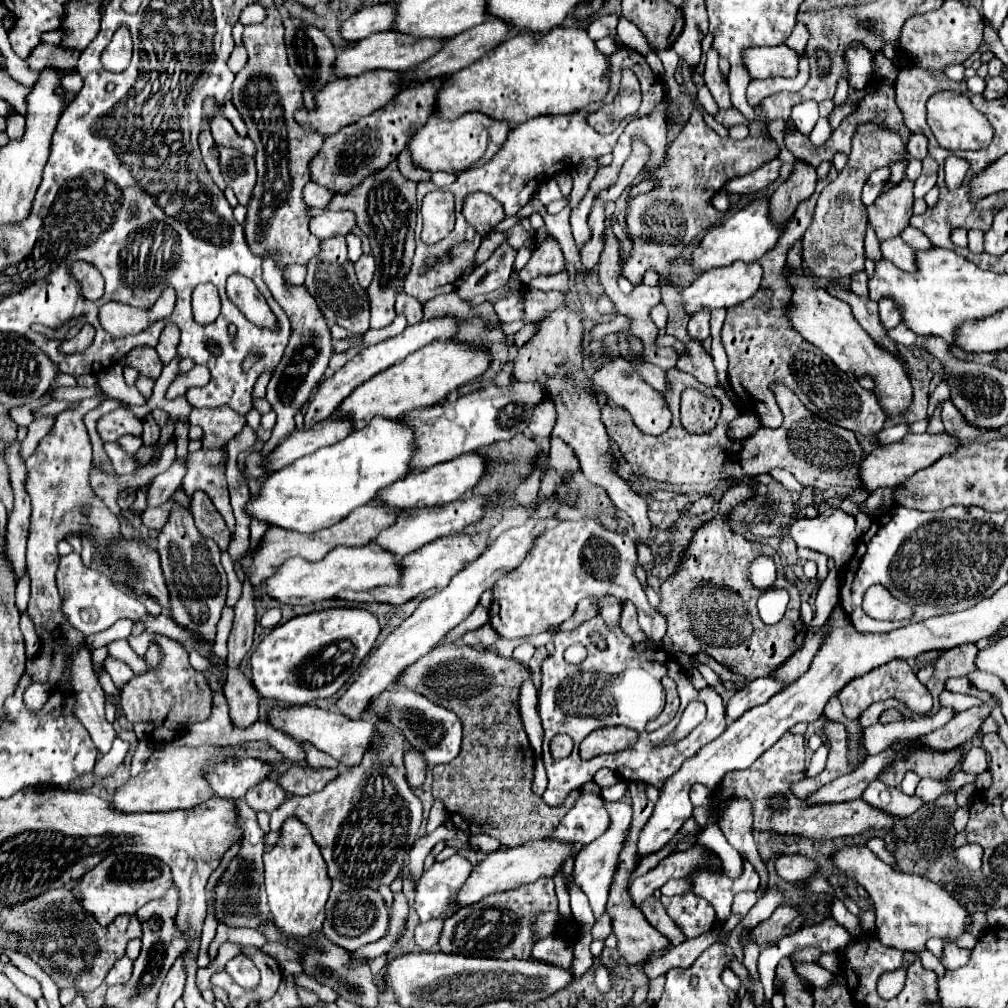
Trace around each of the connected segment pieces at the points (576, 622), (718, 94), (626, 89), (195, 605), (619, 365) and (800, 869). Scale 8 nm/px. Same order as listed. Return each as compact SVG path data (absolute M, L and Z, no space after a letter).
M581 600L579 604L577 604L577 610L575 610L575 614L569 618L569 620L565 620L561 626L559 626L559 630L557 630L557 634L559 632L565 632L565 630L575 630L577 626L581 626L585 620L589 620L589 618L593 618L597 614L597 610L593 608L593 600Z
M709 50L705 54L705 70L703 70L703 76L705 76L705 84L709 86L715 102L721 106L721 108L727 108L731 106L731 100L729 100L729 88L727 88L727 82L723 80L721 72L719 72L719 56Z
M631 70L623 72L621 78L621 88L619 88L619 96L615 98L615 102L609 108L610 116L632 116L638 111L641 104L641 88L640 83Z
M173 504L173 512L169 514L167 524L159 530L157 552L161 556L161 568L165 584L169 588L171 618L213 642L215 626L219 622L227 598L227 576L219 562L219 546L197 530L189 508Z
M617 356L613 360L605 360L605 364L601 368L597 368L597 372L593 372L593 382L595 382L597 388L601 388L607 394L609 402L613 402L621 408L627 408L631 412L633 422L637 424L637 428L641 432L661 434L669 428L671 412L667 408L665 398L655 388L651 388L645 380L641 380L641 376L633 370L633 366L625 358Z
M781 854L781 856L777 856L775 868L777 868L777 874L787 882L805 880L817 870L817 866L801 854Z

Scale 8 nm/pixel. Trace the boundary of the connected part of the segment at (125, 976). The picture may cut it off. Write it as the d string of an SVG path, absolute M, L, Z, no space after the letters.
M123 956L121 960L117 960L117 964L111 968L111 972L107 974L105 978L105 984L107 986L115 986L115 984L125 984L129 982L131 978L131 972L133 972L133 960Z

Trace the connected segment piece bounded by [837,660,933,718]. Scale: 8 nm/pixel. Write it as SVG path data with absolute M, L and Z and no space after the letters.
M891 660L889 664L883 664L881 668L873 668L873 672L867 672L865 676L859 676L857 680L851 680L839 694L837 694L839 702L843 704L843 714L847 718L859 718L861 712L865 712L873 702L883 702L889 698L895 698L899 702L905 704L905 708L909 708L915 714L929 714L933 708L933 698L929 694L929 690L925 688L925 684L919 682L919 678L915 676L913 668L905 662L905 660Z

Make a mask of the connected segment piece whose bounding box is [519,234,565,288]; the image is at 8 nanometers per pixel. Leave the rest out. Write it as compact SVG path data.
M543 236L541 242L535 242L535 250L531 254L531 260L525 264L521 270L521 286L529 288L531 280L537 276L549 276L549 274L559 274L565 268L565 258L561 252L559 242L553 236Z

